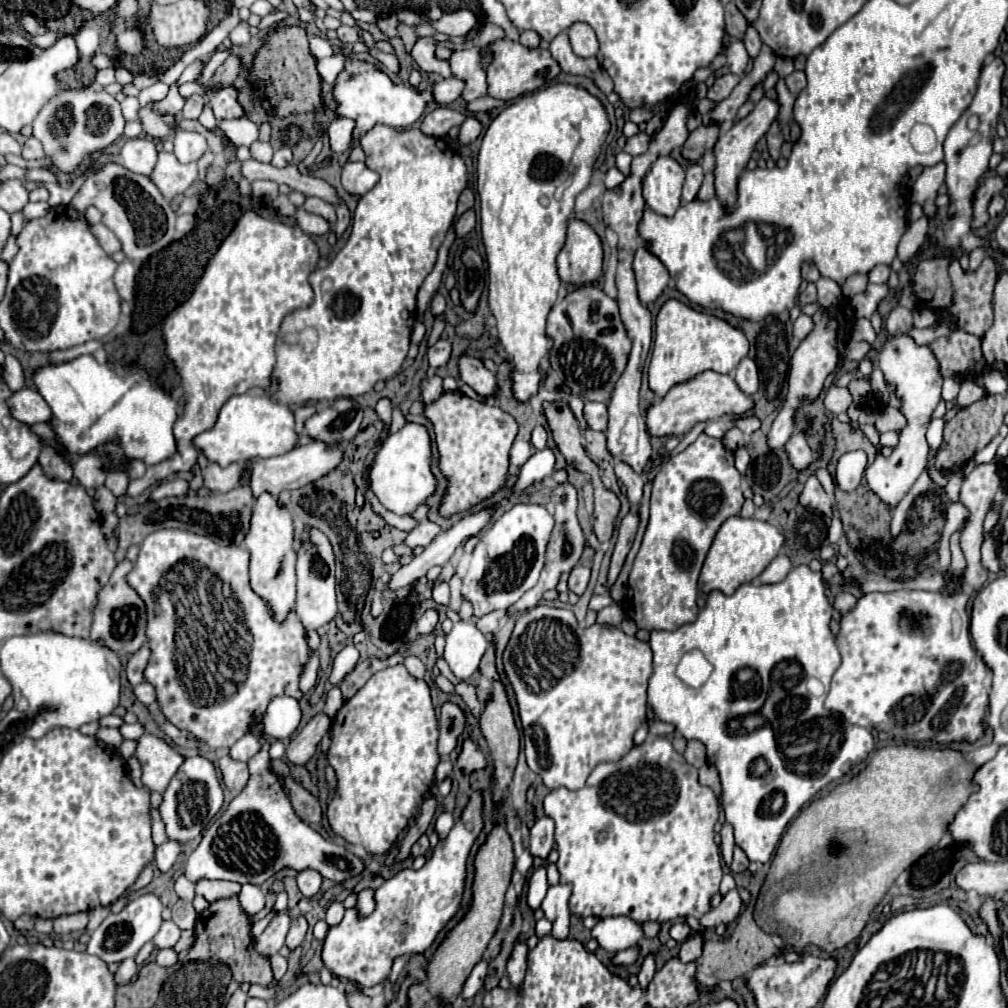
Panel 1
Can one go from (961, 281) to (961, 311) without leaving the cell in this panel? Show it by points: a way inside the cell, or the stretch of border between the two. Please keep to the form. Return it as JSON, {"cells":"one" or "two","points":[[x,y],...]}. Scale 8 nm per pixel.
{"cells":"one","points":[[958,296]]}

